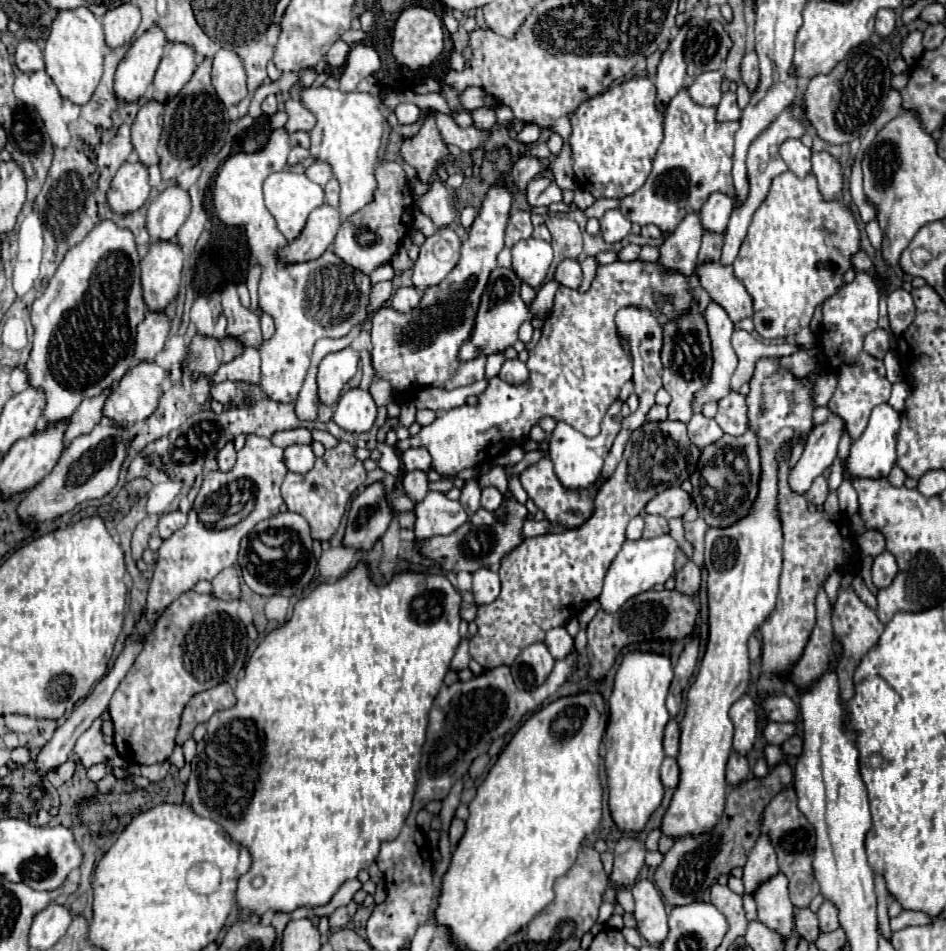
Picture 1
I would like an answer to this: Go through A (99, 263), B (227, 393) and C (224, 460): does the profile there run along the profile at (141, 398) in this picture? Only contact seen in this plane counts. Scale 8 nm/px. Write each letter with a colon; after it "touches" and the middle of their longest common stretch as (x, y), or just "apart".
A: touches (120, 378)
B: apart
C: apart

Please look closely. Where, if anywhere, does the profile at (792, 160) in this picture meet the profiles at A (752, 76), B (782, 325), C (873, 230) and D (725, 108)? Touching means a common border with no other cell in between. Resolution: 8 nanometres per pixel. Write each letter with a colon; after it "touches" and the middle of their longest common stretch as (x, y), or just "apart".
A: apart
B: touches (797, 175)
C: apart
D: apart

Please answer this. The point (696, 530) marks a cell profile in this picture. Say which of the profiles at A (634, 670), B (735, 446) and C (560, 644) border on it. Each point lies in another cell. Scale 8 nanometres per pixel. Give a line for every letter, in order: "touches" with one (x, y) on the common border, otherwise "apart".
A: apart
B: touches (704, 520)
C: apart

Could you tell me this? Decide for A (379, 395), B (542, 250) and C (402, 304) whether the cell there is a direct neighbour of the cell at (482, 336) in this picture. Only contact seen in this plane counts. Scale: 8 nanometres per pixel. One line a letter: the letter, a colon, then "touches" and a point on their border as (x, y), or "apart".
A: apart
B: touches (516, 274)
C: apart

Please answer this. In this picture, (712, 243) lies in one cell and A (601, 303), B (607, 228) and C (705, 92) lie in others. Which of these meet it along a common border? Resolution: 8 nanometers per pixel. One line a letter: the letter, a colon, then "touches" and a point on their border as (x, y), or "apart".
A: apart
B: apart
C: apart

